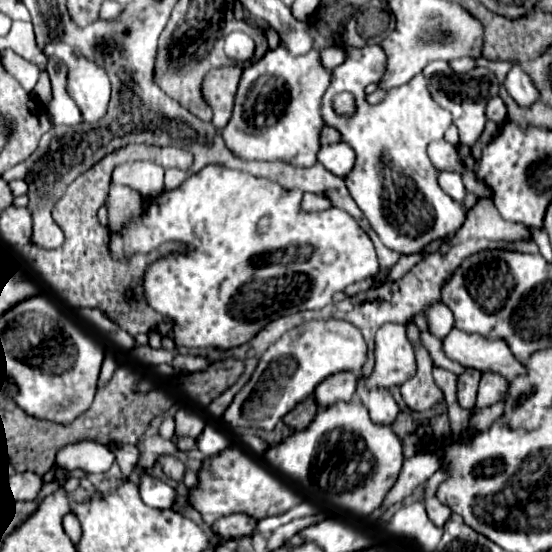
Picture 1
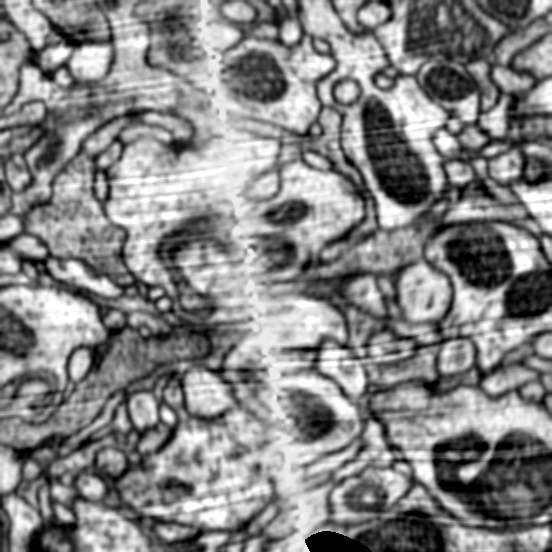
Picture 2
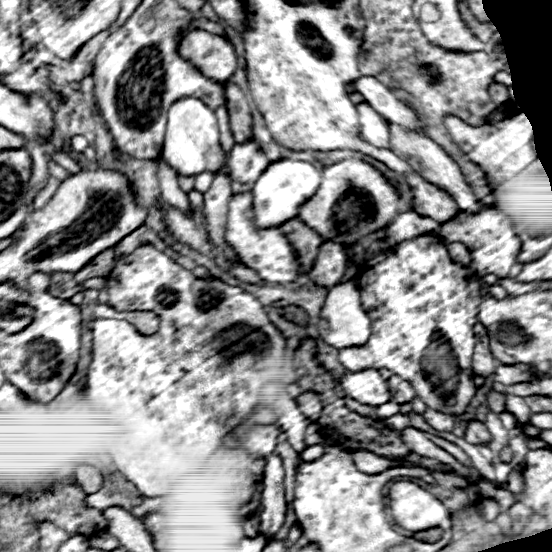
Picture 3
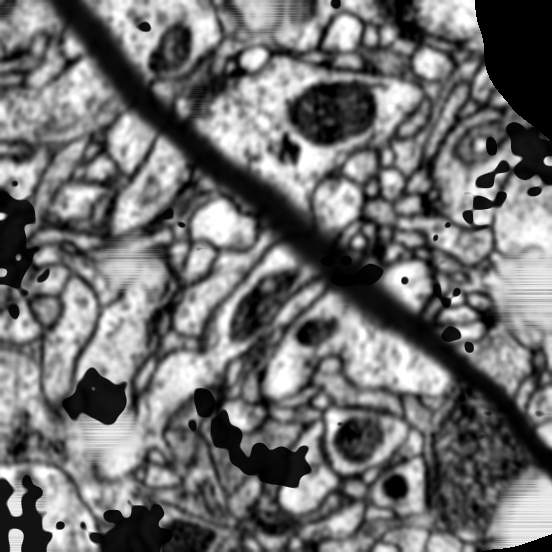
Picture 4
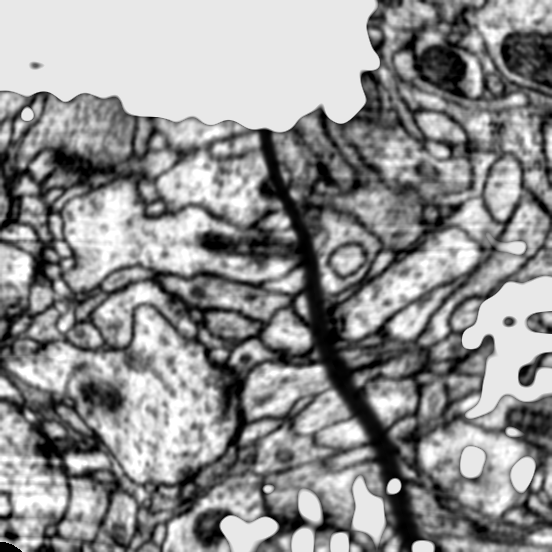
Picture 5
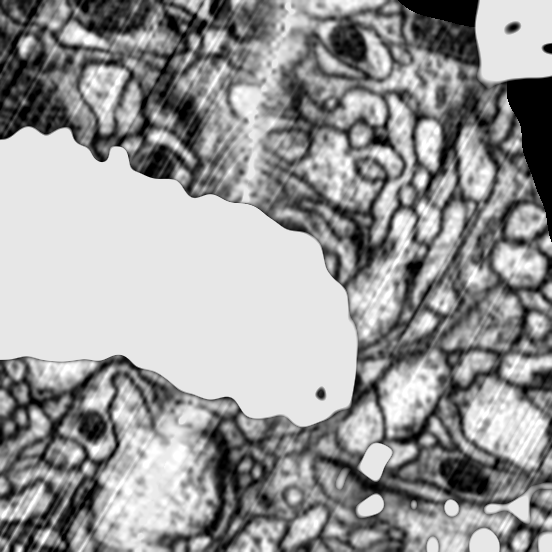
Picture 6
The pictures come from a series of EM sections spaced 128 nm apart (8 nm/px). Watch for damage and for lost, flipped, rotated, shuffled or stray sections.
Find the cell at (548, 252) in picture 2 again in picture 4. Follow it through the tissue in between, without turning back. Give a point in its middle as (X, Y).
(15, 324)

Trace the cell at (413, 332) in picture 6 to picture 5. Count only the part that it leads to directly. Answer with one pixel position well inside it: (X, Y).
(529, 227)

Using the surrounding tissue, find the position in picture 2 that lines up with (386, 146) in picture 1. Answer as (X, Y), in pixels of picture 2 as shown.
(387, 127)

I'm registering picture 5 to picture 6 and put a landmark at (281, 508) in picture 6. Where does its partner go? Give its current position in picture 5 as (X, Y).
(260, 468)

